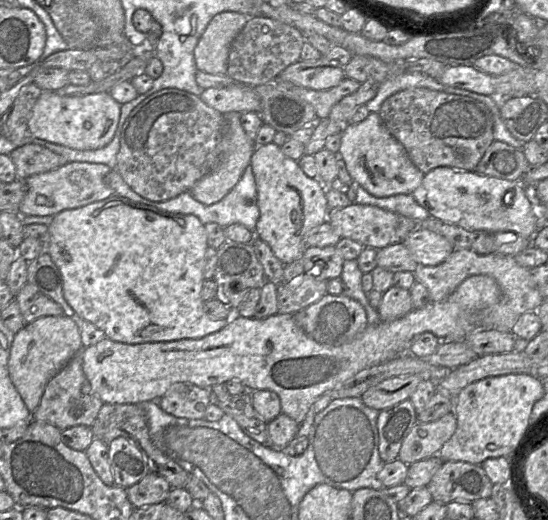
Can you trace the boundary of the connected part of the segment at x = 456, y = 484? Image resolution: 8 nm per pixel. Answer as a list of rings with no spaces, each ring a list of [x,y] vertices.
[[[446,461],[427,485],[433,501],[473,502],[491,497],[493,484],[481,465],[463,461]]]

